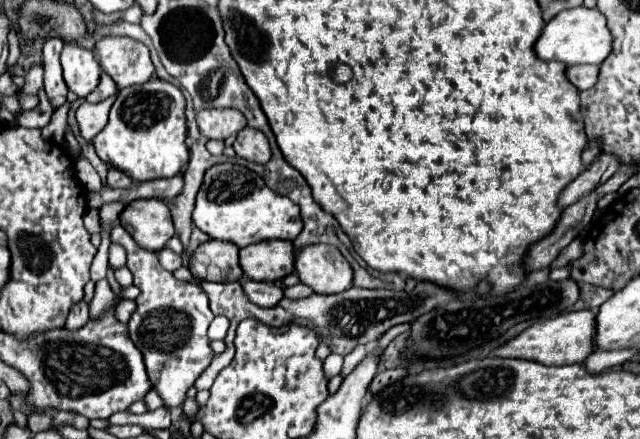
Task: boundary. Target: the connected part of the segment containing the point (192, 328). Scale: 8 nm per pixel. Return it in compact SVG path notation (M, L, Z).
M119 223L113 225L111 241L127 249L127 267L133 273L133 283L141 289L137 309L129 319L129 335L141 349L149 379L163 397L165 407L177 407L185 401L187 389L213 359L207 329L215 315L209 309L209 299L199 285L179 281L173 273L165 271L157 263L157 253L141 249Z

